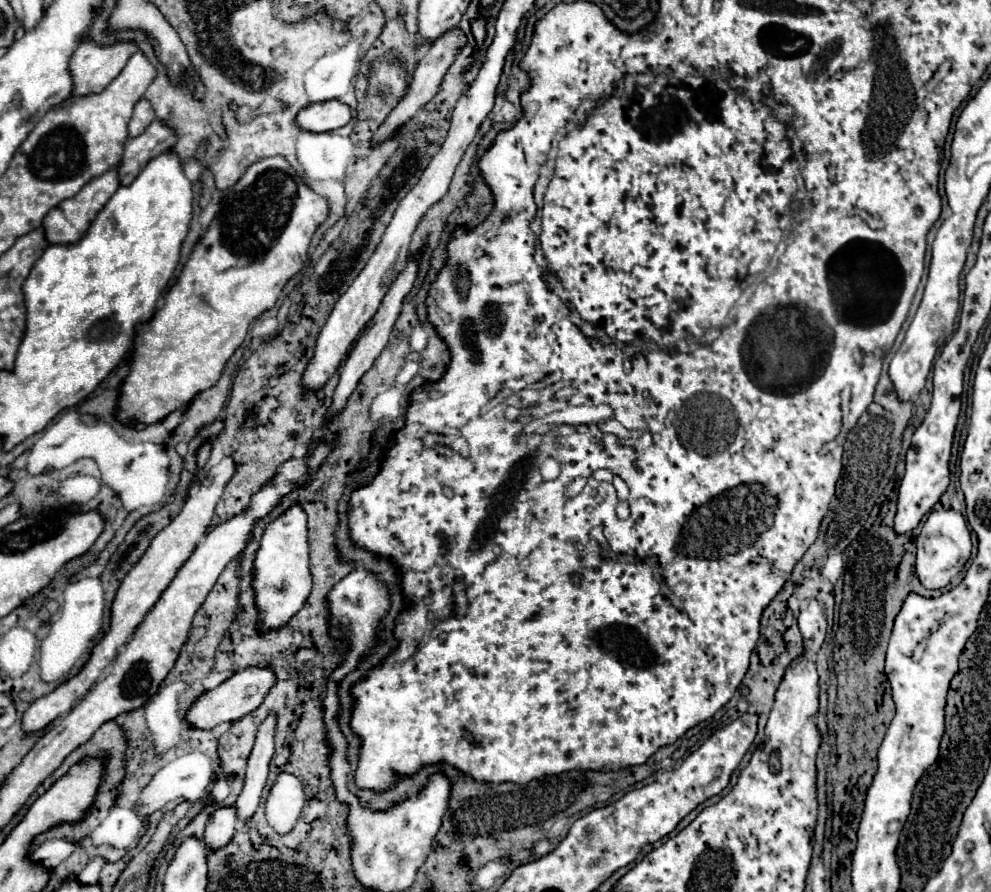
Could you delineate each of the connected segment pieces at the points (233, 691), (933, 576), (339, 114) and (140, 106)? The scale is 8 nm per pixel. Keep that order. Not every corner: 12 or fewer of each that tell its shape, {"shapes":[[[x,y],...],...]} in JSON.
{"shapes":[[[246,668],[204,692],[186,712],[190,728],[236,722],[274,684],[268,668]],[[932,510],[916,540],[916,574],[944,590],[964,568],[964,516]],[[326,100],[302,108],[296,124],[330,132],[348,124],[346,104]],[[146,98],[136,104],[128,124],[130,138],[154,122],[150,102]]]}

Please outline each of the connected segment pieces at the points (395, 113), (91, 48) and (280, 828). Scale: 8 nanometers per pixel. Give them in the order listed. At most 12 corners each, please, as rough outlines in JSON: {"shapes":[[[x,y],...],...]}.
{"shapes":[[[448,30],[418,62],[404,98],[374,132],[392,138],[434,98],[456,52],[466,44]],[[80,42],[68,64],[72,96],[100,94],[134,44]],[[280,772],[264,806],[278,834],[300,818],[306,794],[302,782]]]}

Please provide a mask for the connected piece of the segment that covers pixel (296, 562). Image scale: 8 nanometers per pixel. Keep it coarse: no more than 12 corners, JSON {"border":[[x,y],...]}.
{"border":[[306,512],[274,518],[252,568],[258,630],[276,632],[312,588]]}

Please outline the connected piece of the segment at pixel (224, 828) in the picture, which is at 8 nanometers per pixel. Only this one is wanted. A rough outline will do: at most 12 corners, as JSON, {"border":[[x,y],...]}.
{"border":[[222,806],[206,822],[206,846],[222,848],[236,830],[236,806]]}

